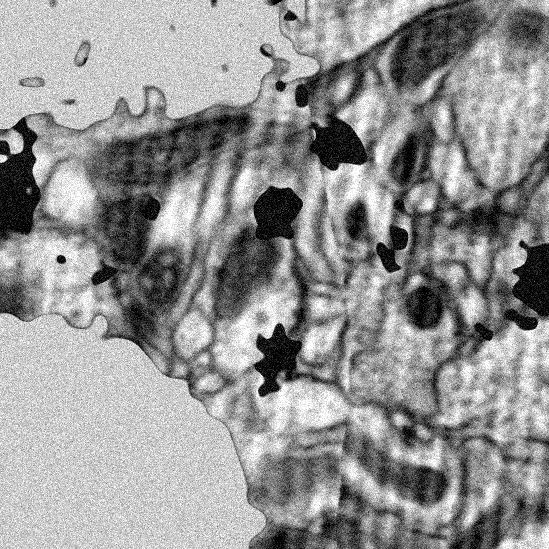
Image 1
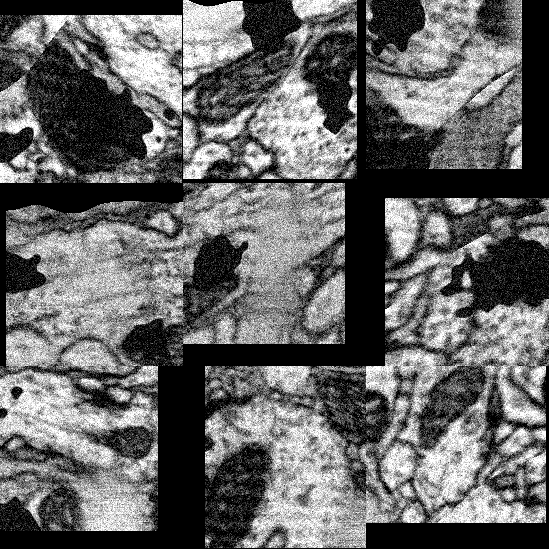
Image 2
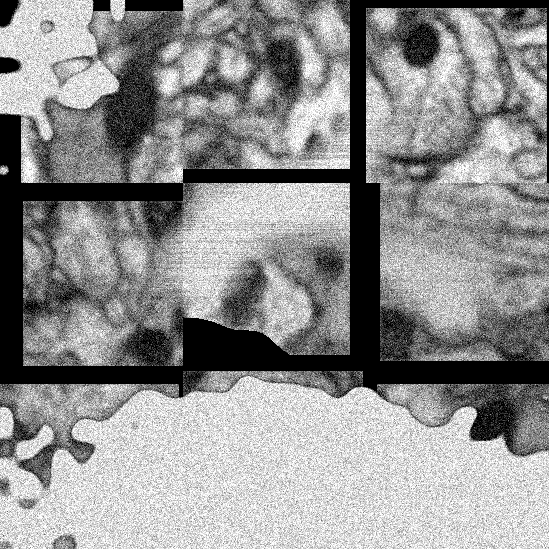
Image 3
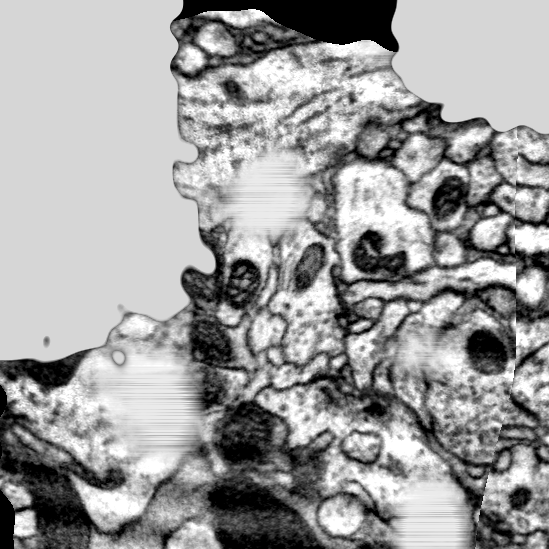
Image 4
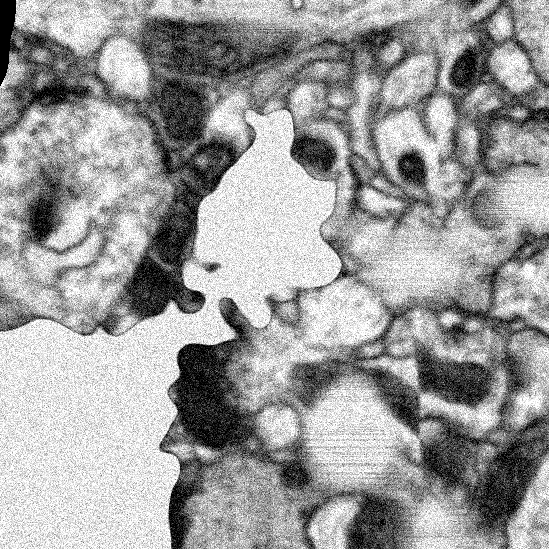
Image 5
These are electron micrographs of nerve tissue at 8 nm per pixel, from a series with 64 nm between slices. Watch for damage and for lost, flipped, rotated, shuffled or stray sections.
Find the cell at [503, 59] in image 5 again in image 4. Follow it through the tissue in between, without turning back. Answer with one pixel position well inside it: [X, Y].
[529, 203]

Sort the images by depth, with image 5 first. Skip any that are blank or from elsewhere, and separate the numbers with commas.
5, 1, 2, 3, 4

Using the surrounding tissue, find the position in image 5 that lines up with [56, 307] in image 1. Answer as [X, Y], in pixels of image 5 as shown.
[105, 189]

